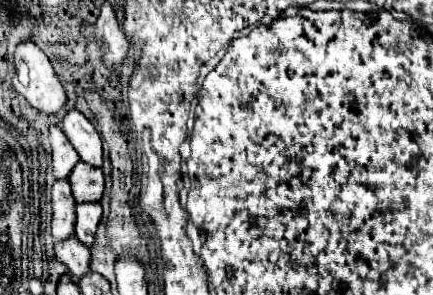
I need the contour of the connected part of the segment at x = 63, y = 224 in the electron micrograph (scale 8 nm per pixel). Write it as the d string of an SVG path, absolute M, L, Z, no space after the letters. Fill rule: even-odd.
M55 180L51 188L51 206L53 206L53 238L65 240L73 234L75 224L75 200L67 180Z

